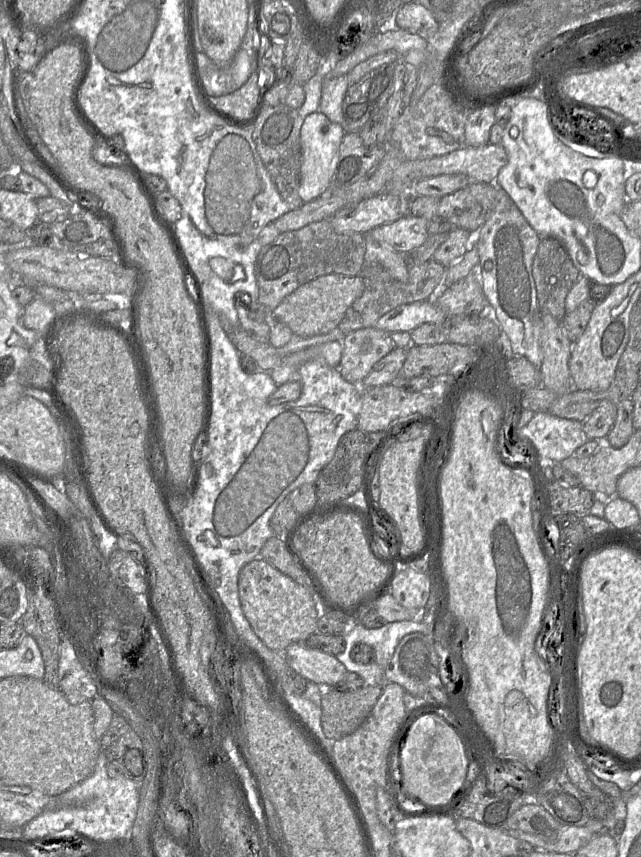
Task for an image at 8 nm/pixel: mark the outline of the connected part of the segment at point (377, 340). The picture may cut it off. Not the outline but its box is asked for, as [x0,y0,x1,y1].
[338,327,396,385]

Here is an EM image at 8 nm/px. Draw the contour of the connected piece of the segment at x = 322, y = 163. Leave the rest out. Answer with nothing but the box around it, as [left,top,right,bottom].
[299,111,345,203]

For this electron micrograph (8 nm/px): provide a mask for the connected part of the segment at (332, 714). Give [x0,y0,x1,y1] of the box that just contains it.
[318,684,382,740]

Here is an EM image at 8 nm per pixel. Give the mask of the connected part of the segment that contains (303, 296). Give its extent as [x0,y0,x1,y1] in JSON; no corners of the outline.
[273,274,364,337]

